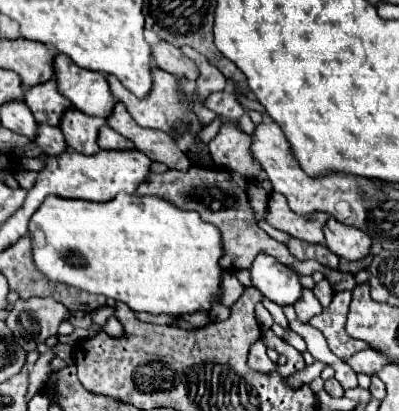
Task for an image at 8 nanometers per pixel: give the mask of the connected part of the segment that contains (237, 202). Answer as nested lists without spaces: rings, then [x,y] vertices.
[[[193,165],[187,173],[183,171],[165,171],[159,175],[149,175],[141,185],[139,185],[139,193],[141,195],[159,195],[167,201],[171,201],[173,205],[177,205],[179,209],[193,209],[201,215],[203,221],[213,223],[221,229],[223,241],[225,241],[225,255],[221,265],[225,267],[225,271],[239,271],[239,269],[249,269],[253,259],[257,257],[257,253],[267,253],[271,257],[275,257],[279,263],[295,269],[299,275],[313,275],[315,271],[323,271],[325,267],[319,265],[317,261],[295,261],[291,257],[291,253],[287,253],[287,249],[283,249],[283,243],[271,239],[263,229],[259,229],[253,209],[249,205],[249,197],[247,197],[247,185],[249,179],[235,175],[231,171],[225,169],[205,169],[199,165]]]

